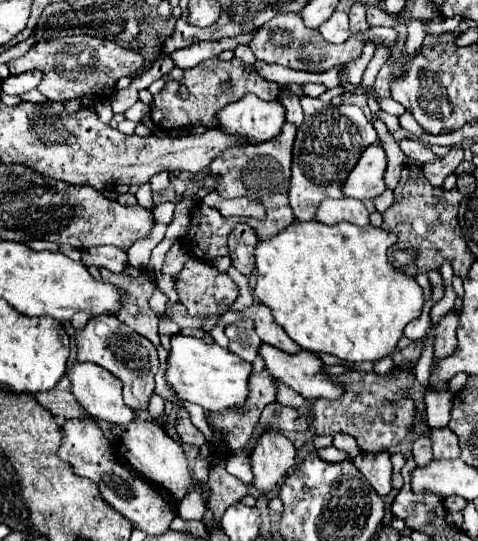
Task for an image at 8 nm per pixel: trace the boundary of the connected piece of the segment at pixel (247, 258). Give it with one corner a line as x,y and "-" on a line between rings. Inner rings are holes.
238,224
232,236
228,238
232,266
238,268
246,278
252,276
256,262
254,262
254,246
258,244
256,234
248,224

